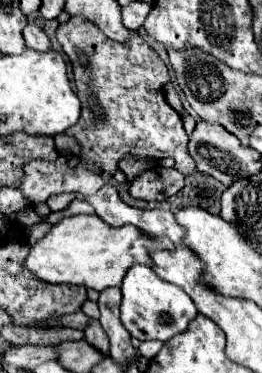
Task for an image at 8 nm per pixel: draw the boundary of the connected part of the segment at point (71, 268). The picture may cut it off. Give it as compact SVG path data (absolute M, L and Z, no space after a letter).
M74 215L52 225L52 229L30 247L24 267L46 283L84 285L86 289L102 291L106 287L120 285L132 265L152 265L150 253L156 249L172 249L172 241L150 239L132 225L114 229L96 215Z

